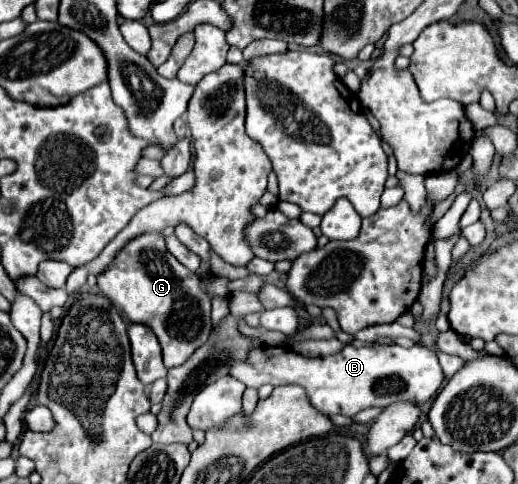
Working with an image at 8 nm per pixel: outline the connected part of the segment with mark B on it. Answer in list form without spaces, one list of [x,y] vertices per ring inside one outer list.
[[[373,343],[373,345],[365,345],[365,347],[345,345],[339,353],[329,355],[329,357],[317,357],[317,359],[301,357],[295,351],[291,351],[289,347],[265,347],[265,349],[261,347],[261,349],[253,349],[253,353],[249,353],[249,361],[245,361],[241,365],[233,365],[231,375],[253,389],[259,389],[265,383],[279,387],[279,385],[287,385],[287,381],[301,385],[307,391],[309,403],[319,413],[323,413],[323,415],[341,413],[347,417],[355,415],[357,411],[361,411],[365,407],[381,407],[383,409],[383,407],[391,405],[393,401],[403,401],[403,399],[425,403],[427,399],[431,399],[439,391],[439,387],[445,381],[445,373],[441,369],[441,365],[437,363],[437,357],[431,349],[427,349],[423,345],[413,345],[411,349],[403,349],[399,345],[381,345],[381,343]]]

